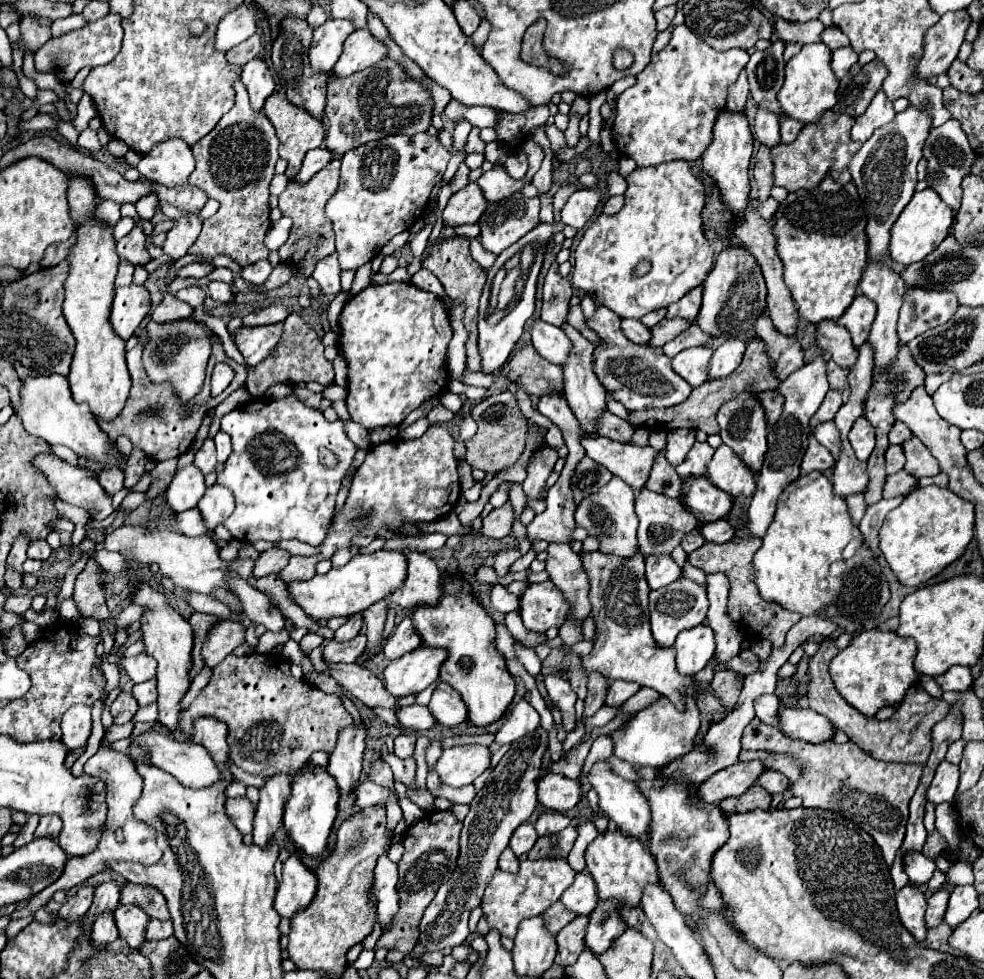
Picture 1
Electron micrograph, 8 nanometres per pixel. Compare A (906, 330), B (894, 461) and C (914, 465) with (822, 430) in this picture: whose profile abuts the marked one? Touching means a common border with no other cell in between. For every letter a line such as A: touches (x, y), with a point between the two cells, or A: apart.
A: apart
B: apart
C: apart

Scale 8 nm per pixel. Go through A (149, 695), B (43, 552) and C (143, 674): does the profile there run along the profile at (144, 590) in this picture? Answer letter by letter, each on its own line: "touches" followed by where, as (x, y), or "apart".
A: touches (157, 690)
B: apart
C: touches (153, 660)

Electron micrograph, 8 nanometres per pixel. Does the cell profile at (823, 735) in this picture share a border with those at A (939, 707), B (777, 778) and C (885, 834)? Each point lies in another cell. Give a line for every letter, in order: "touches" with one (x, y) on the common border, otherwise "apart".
A: touches (822, 715)
B: apart
C: touches (802, 739)

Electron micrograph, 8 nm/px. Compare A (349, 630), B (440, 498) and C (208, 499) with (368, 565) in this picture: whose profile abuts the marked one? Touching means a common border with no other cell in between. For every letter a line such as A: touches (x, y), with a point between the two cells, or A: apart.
A: touches (354, 613)
B: touches (301, 580)
C: apart

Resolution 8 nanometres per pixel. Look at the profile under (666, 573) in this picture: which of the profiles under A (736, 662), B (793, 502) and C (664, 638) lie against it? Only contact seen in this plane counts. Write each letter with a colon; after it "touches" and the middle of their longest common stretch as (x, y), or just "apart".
A: apart
B: apart
C: touches (664, 585)

